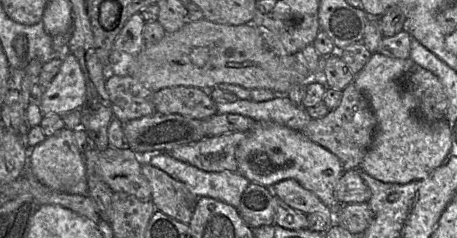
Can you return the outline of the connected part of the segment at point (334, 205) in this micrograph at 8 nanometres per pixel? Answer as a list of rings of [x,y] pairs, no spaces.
[[[256,122],[237,146],[235,158],[238,172],[250,182],[271,188],[282,180],[294,179],[332,211],[342,206],[334,196],[335,186],[344,173],[341,161],[300,131],[277,123]]]

